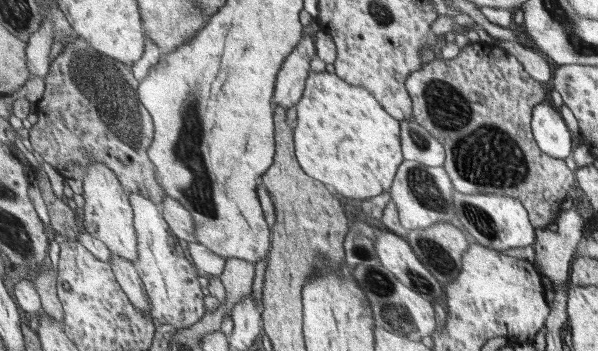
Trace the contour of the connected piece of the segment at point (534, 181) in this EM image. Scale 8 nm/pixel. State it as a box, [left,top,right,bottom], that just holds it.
[407,41,578,229]

